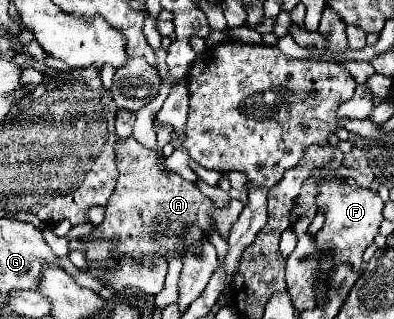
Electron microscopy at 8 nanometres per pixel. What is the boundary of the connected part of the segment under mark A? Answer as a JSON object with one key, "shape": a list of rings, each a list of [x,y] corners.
{"shape":[[[118,140],[114,144],[116,152],[116,168],[118,168],[118,180],[114,194],[110,196],[110,202],[106,204],[106,218],[100,226],[96,226],[96,232],[88,238],[118,238],[116,254],[114,258],[94,264],[100,270],[114,268],[118,264],[118,258],[122,254],[130,254],[130,242],[140,242],[140,238],[148,238],[146,244],[160,244],[164,250],[178,250],[180,238],[176,236],[176,228],[180,226],[194,226],[198,224],[204,232],[208,232],[210,224],[218,226],[218,232],[222,238],[228,238],[228,232],[232,228],[244,205],[239,200],[232,199],[227,207],[217,209],[212,202],[200,192],[196,184],[186,182],[178,174],[162,174],[158,170],[160,154],[154,150],[146,150],[136,140]]]}

